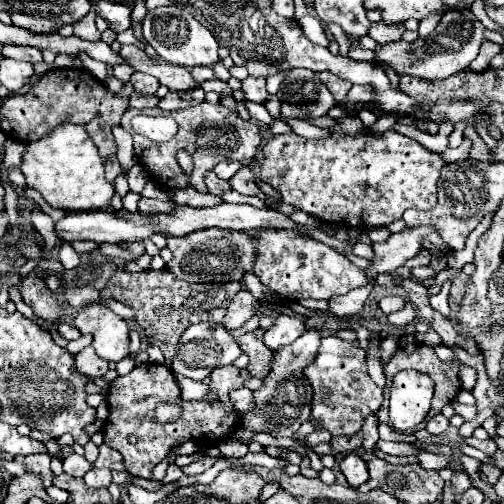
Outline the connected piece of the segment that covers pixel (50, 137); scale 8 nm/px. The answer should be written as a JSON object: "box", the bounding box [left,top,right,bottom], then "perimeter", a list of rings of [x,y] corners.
{"box":[22,123,114,211],"perimeter":[[[64,123],[50,131],[46,137],[28,143],[22,155],[22,173],[28,187],[36,189],[46,199],[46,203],[64,211],[108,209],[114,195],[112,183],[106,181],[104,161],[96,145],[84,127],[72,123]]]}

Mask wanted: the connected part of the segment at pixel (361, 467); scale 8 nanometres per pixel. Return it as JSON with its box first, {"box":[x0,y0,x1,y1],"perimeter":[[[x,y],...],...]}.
{"box":[340,453,368,487],"perimeter":[[[348,453],[342,461],[340,461],[340,469],[348,481],[350,487],[360,487],[364,481],[368,481],[368,467],[366,463],[360,459],[360,455],[356,453]]]}

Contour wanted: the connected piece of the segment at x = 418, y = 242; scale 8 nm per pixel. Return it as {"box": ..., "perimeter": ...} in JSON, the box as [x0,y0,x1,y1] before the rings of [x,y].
{"box":[366,227,436,281],"perimeter":[[[408,227],[400,233],[392,233],[386,243],[374,243],[376,257],[372,259],[372,267],[366,269],[368,277],[374,281],[378,273],[392,273],[396,267],[402,267],[408,259],[416,257],[424,247],[422,239],[436,233],[432,227]]]}

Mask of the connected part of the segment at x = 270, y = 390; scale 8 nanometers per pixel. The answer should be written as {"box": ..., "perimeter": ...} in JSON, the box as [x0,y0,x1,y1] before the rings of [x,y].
{"box":[240,331,318,437],"perimeter":[[[306,331],[302,337],[298,337],[294,343],[280,347],[274,355],[272,371],[264,379],[264,389],[254,391],[254,401],[258,403],[260,411],[252,415],[242,415],[240,427],[250,427],[254,431],[268,431],[274,435],[292,437],[302,421],[310,417],[310,401],[312,401],[312,387],[306,381],[302,369],[316,357],[318,351],[318,331]]]}

